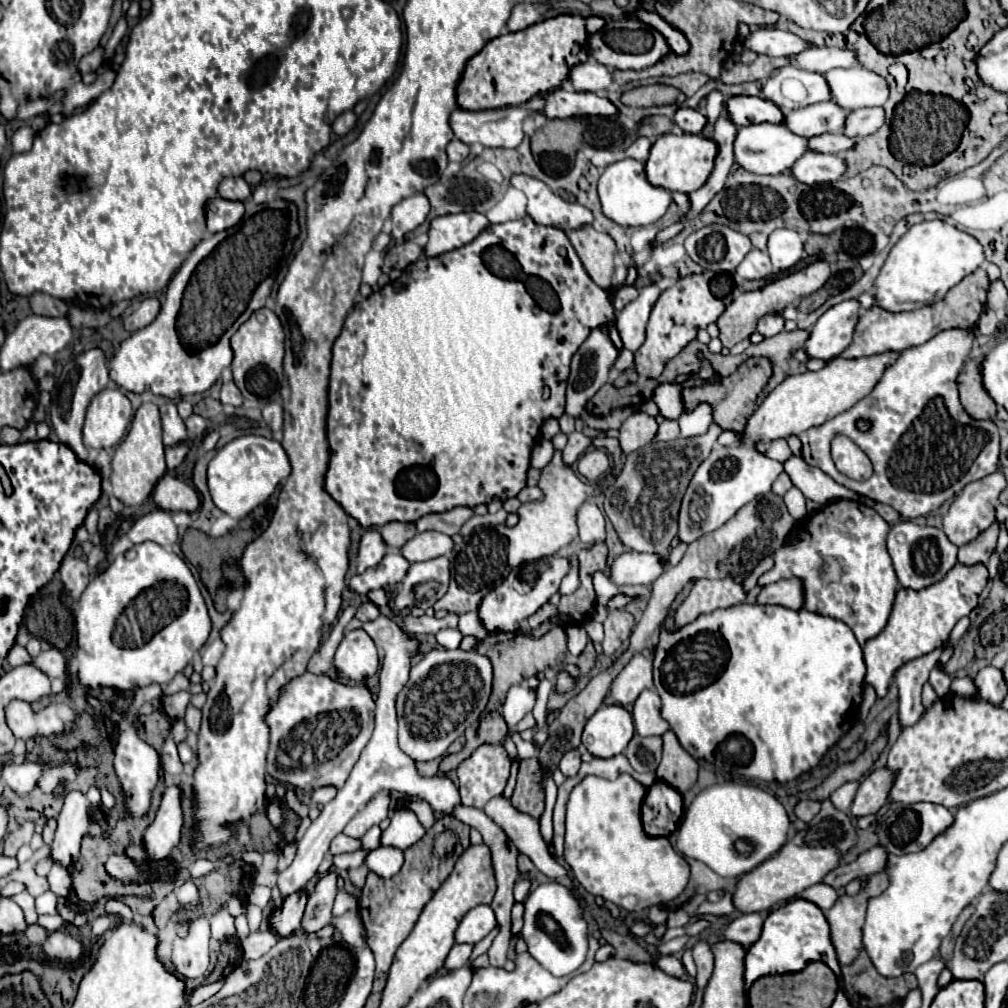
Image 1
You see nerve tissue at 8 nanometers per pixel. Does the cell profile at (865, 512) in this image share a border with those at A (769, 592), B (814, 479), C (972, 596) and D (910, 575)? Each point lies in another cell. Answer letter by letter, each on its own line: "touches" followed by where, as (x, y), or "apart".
A: touches (787, 578)
B: touches (841, 499)
C: touches (886, 622)
D: touches (891, 559)

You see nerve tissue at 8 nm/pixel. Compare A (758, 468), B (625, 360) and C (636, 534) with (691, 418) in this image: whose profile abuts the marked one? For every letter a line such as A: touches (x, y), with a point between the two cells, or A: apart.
A: apart
B: apart
C: touches (695, 435)

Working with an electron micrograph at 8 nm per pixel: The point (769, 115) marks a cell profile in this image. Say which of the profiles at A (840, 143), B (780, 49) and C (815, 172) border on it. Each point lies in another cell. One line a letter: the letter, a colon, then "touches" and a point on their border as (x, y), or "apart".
A: apart
B: apart
C: apart

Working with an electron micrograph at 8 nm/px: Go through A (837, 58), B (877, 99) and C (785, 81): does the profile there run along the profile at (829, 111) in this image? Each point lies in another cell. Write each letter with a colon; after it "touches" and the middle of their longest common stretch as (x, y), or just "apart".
A: apart
B: touches (838, 105)
C: touches (806, 105)

